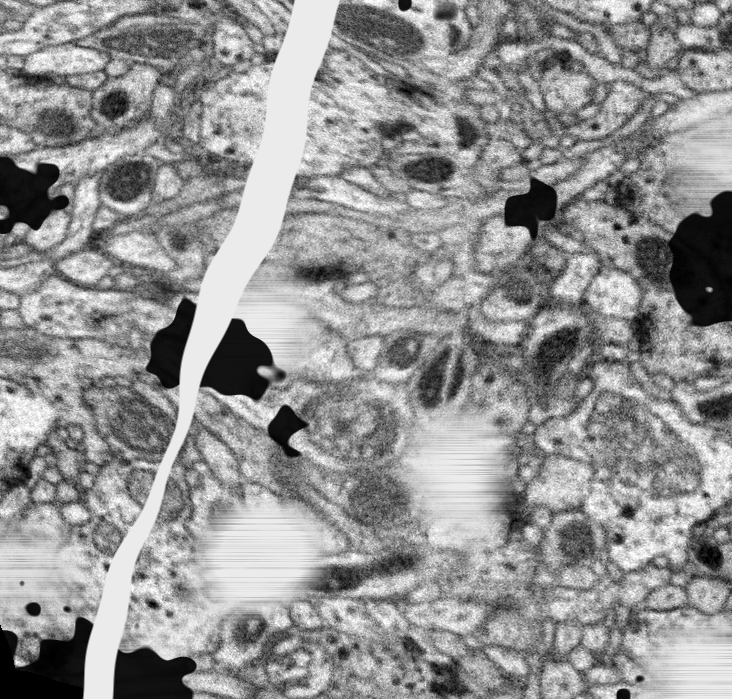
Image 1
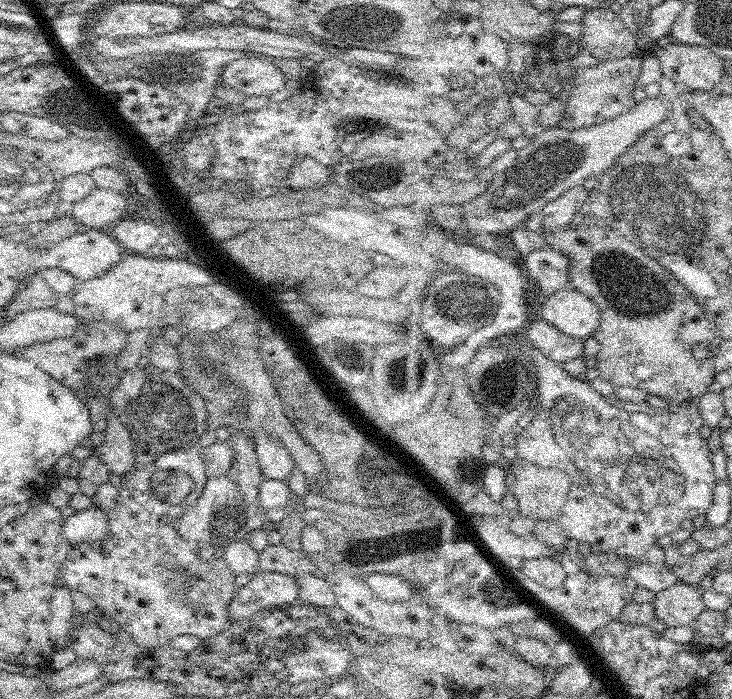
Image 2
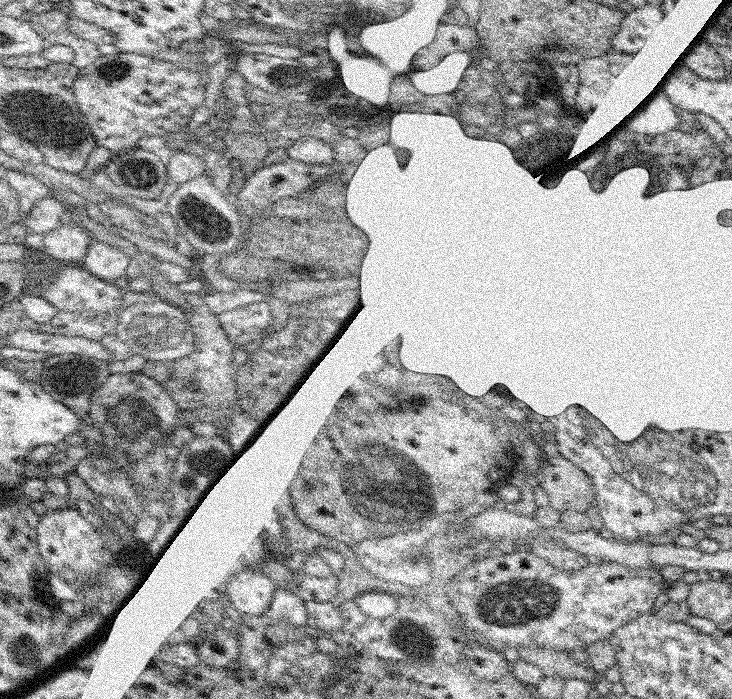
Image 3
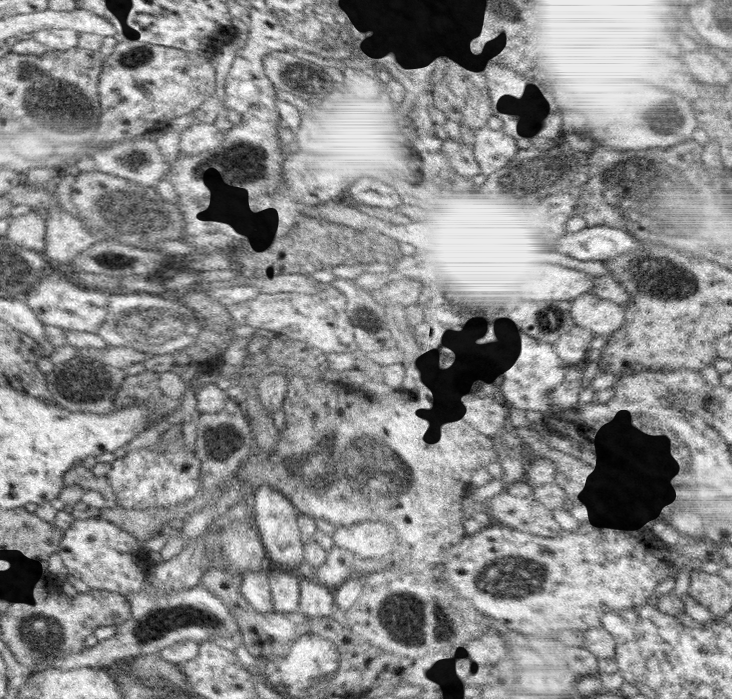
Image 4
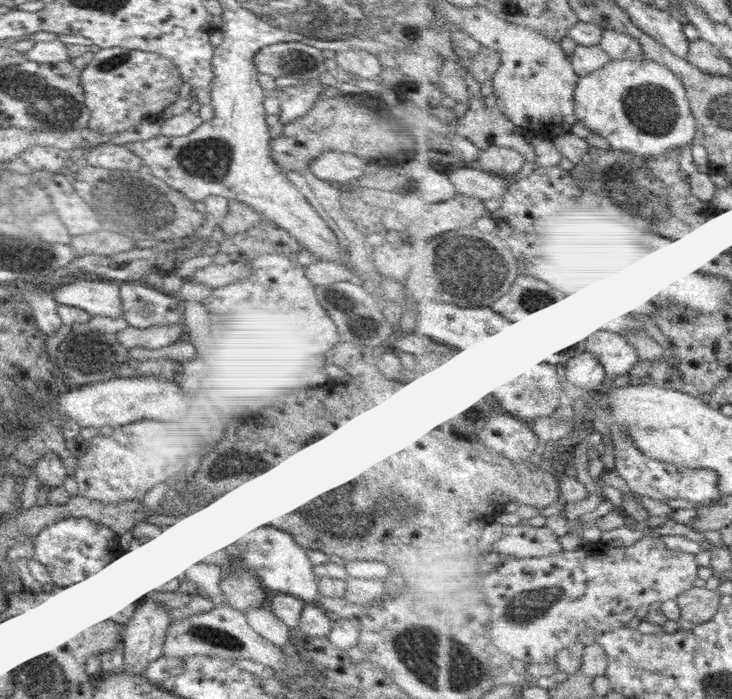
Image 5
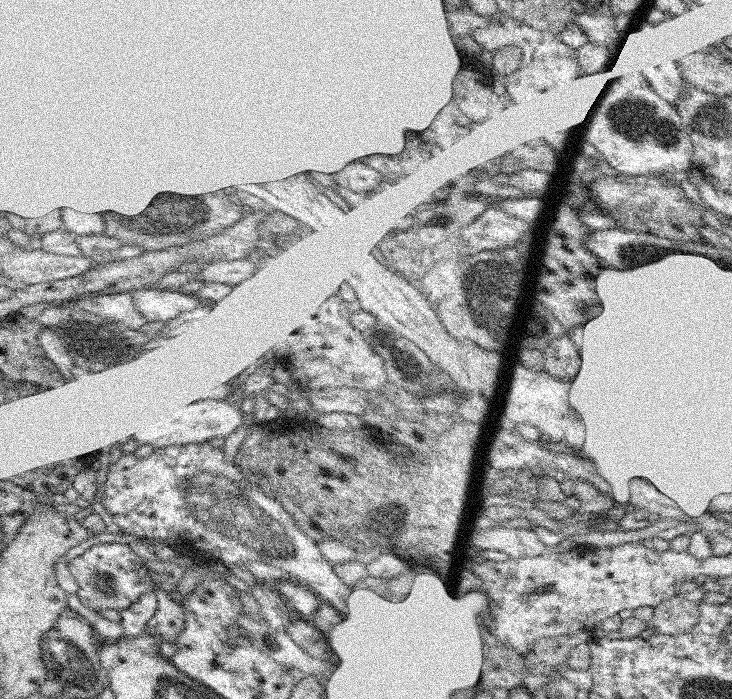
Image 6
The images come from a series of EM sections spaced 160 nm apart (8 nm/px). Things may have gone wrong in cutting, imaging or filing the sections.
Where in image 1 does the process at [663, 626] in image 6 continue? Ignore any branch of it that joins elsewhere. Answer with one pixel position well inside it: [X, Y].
[711, 595]

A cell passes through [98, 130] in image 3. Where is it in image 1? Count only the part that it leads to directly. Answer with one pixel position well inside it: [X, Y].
[122, 102]

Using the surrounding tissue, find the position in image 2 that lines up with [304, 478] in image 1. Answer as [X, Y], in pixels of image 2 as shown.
[319, 441]

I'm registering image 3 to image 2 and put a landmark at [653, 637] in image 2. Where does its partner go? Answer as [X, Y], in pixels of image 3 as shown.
[691, 628]

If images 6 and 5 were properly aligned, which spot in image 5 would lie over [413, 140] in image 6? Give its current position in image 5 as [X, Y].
[384, 125]

